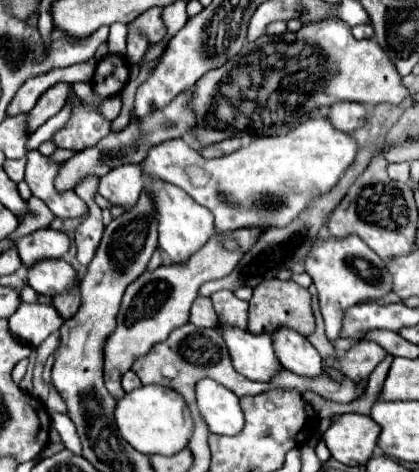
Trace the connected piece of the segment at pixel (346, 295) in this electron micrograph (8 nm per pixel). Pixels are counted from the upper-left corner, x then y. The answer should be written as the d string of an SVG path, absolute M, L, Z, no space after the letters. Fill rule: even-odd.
M356 236L330 240L316 238L312 250L304 258L304 270L306 274L310 274L318 290L318 304L326 324L328 340L336 340L340 336L344 310L358 302L378 300L384 294L392 292L392 276L386 268L386 262L380 256L376 256L374 250L370 250L370 246L362 238Z

